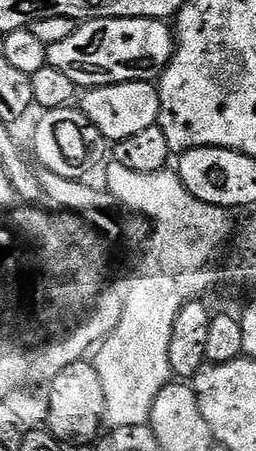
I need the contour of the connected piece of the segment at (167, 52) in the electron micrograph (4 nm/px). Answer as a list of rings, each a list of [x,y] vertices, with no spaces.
[[[101,18],[84,20],[61,42],[47,45],[47,67],[61,70],[76,86],[76,89],[104,88],[125,82],[158,81],[175,52],[175,37],[172,29],[162,20],[145,18]]]

